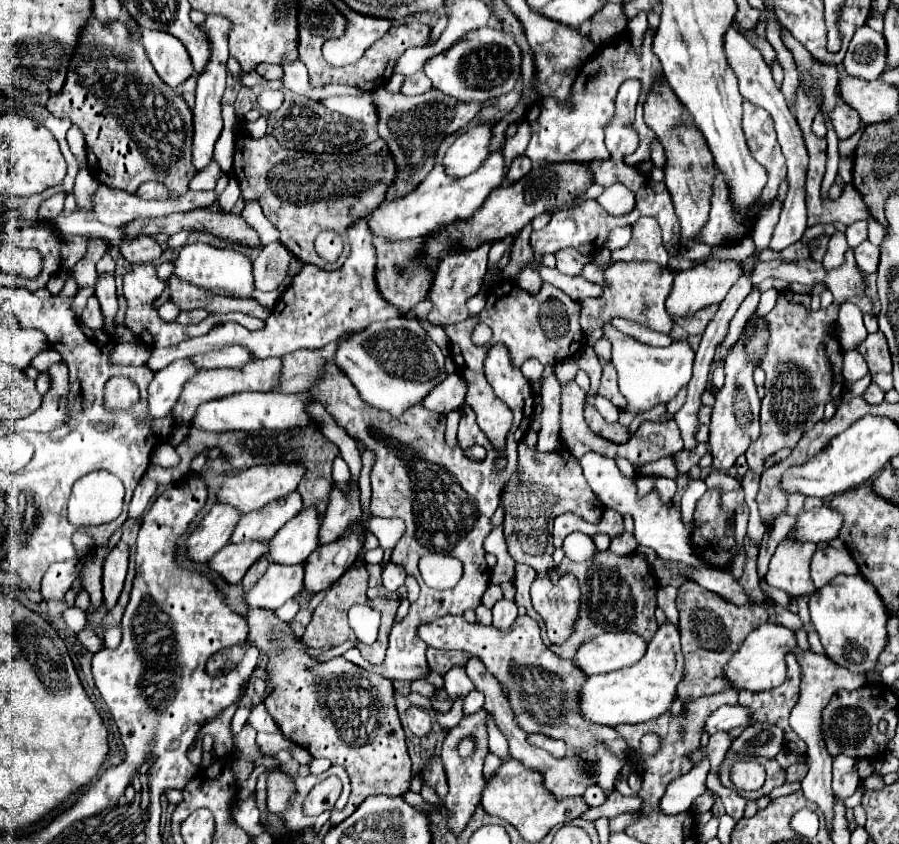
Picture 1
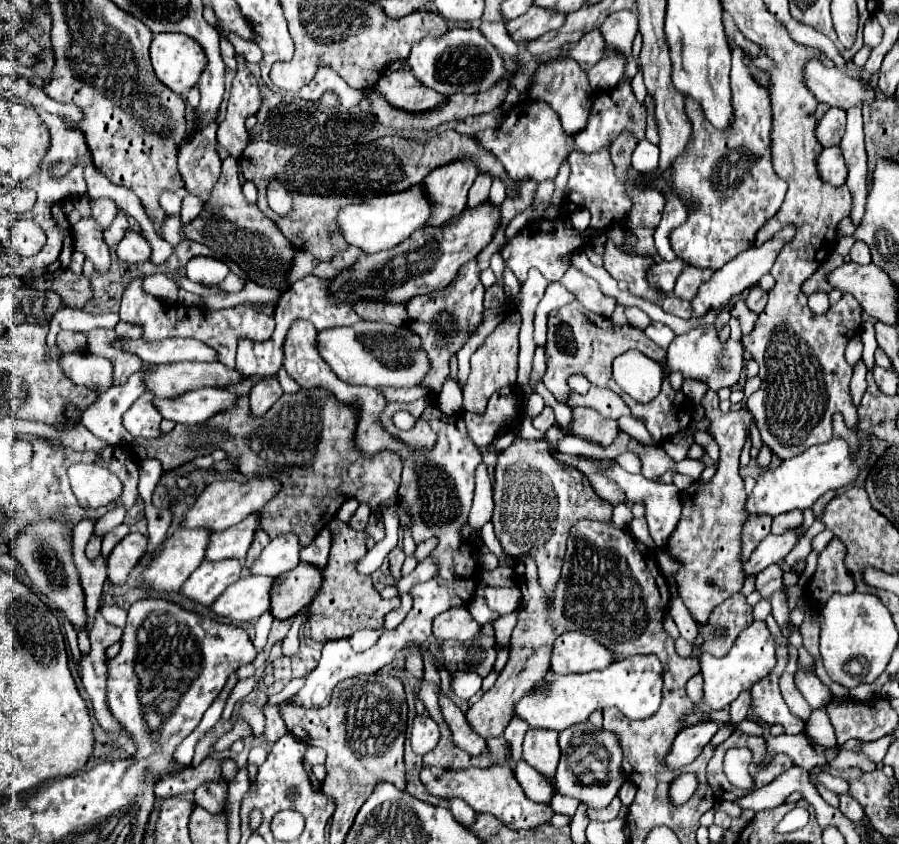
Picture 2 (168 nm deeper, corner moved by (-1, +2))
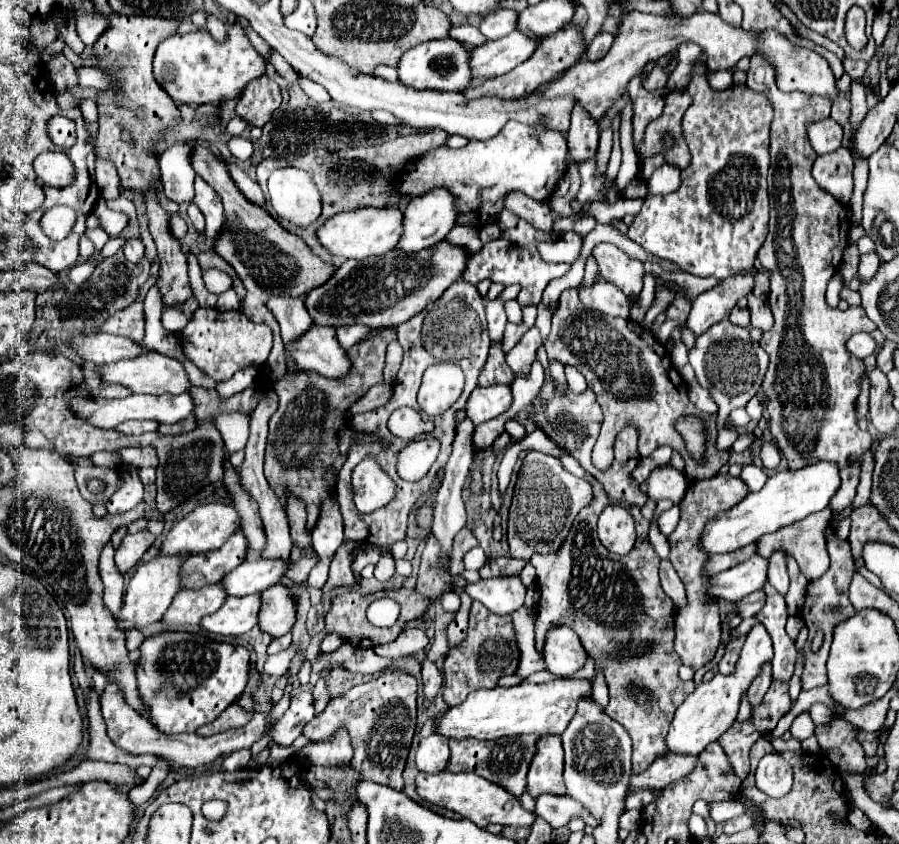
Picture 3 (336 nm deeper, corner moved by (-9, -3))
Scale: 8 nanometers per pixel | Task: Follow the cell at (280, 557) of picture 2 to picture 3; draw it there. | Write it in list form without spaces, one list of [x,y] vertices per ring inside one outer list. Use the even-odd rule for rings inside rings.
[[[264,558],[244,560],[238,568],[234,568],[230,574],[222,578],[222,586],[228,596],[236,596],[236,598],[258,594],[278,584],[286,576],[288,568],[290,562],[264,560]]]

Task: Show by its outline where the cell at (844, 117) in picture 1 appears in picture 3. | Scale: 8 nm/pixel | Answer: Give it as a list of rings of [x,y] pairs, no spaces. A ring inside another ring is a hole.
[[[832,118],[808,122],[806,132],[808,132],[808,140],[810,140],[814,152],[820,156],[834,152],[842,146],[842,126],[838,122],[834,122]]]

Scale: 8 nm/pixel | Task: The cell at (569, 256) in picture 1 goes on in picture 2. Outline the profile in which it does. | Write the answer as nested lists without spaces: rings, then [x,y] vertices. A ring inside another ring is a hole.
[[[570,265],[568,271],[564,273],[564,277],[560,279],[560,283],[576,295],[576,299],[586,307],[590,309],[592,313],[600,313],[604,317],[610,317],[614,313],[614,307],[616,307],[616,299],[614,297],[608,297],[600,291],[598,283],[594,279],[590,279],[588,275],[584,275],[578,267]]]

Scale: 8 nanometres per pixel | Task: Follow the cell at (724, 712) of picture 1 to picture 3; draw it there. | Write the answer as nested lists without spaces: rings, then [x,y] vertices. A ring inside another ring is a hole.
[[[666,754],[666,758],[656,758],[644,772],[632,774],[628,794],[636,790],[662,790],[678,778],[684,778],[686,770],[690,770],[694,762],[698,762],[698,756],[678,758],[678,754]]]

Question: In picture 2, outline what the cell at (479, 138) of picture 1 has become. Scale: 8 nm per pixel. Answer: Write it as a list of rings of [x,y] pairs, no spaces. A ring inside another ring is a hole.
[[[460,157],[440,169],[434,169],[424,181],[422,187],[430,201],[434,201],[434,217],[430,225],[444,225],[466,207],[468,189],[472,187],[478,175],[478,165],[470,157]]]

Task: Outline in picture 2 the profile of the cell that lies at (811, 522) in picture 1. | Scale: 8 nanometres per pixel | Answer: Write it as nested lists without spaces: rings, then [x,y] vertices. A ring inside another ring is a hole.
[[[790,527],[786,529],[782,535],[768,535],[758,547],[756,551],[750,555],[750,561],[744,563],[744,571],[746,575],[750,573],[760,573],[762,569],[766,569],[772,563],[778,563],[780,559],[784,559],[794,547],[796,543],[804,537],[804,529],[800,527]]]

